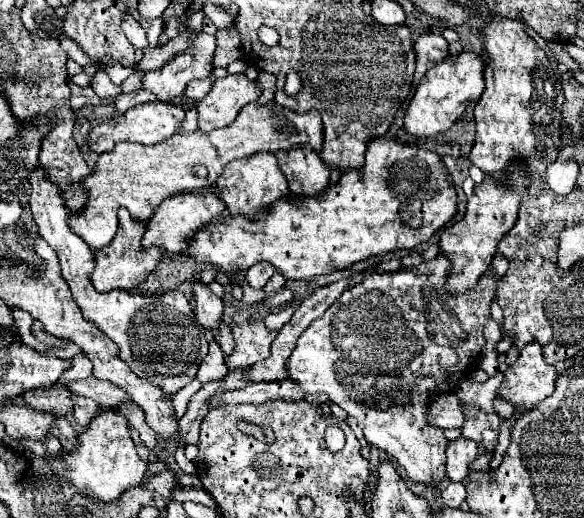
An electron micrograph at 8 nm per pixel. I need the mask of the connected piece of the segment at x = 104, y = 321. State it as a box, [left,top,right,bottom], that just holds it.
[31,167,207,395]

